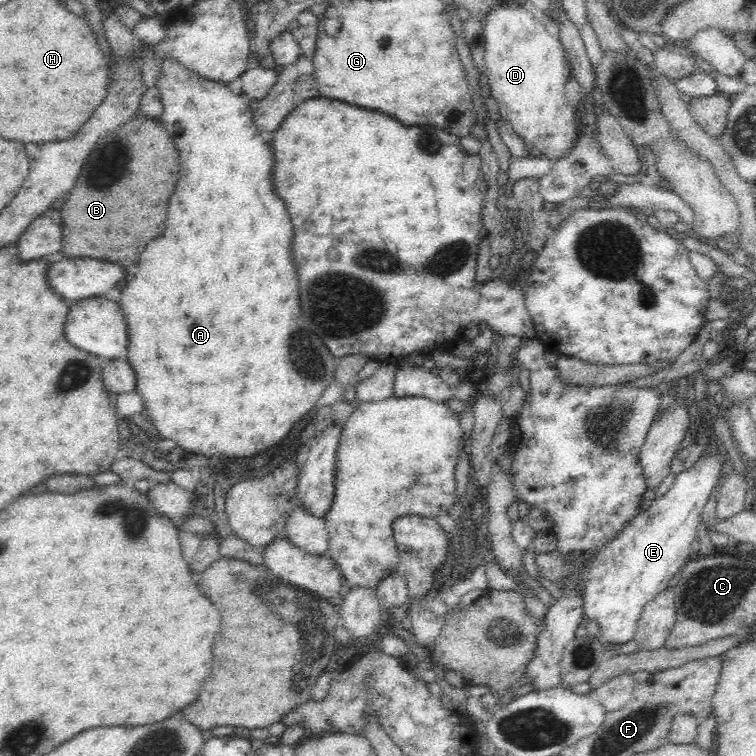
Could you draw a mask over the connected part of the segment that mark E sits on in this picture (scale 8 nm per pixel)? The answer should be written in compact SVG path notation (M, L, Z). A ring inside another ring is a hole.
M715 437L714 442L710 438L707 442L708 454L688 470L677 474L670 489L655 499L648 509L636 514L634 520L622 526L618 536L606 542L594 554L594 558L590 558L590 562L578 565L565 562L555 550L537 554L535 558L539 574L560 587L564 580L570 580L576 573L575 578L583 586L581 596L585 599L584 615L599 625L599 640L606 647L626 644L634 638L643 609L658 594L668 589L674 574L693 557L691 546L695 542L704 505L727 463ZM582 565L584 568L581 568Z

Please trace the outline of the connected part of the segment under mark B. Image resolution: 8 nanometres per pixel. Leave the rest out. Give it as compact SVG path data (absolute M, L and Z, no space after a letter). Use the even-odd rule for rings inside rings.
M139 113L126 126L110 134L102 134L90 158L82 166L82 174L78 176L74 190L70 190L57 204L62 217L59 256L102 258L124 266L130 260L138 262L144 246L164 232L166 206L152 208L150 198L158 200L156 196L160 194L160 202L168 202L172 196L178 178L176 150L173 138L164 126L158 120ZM128 190L132 190L132 198L124 198Z

